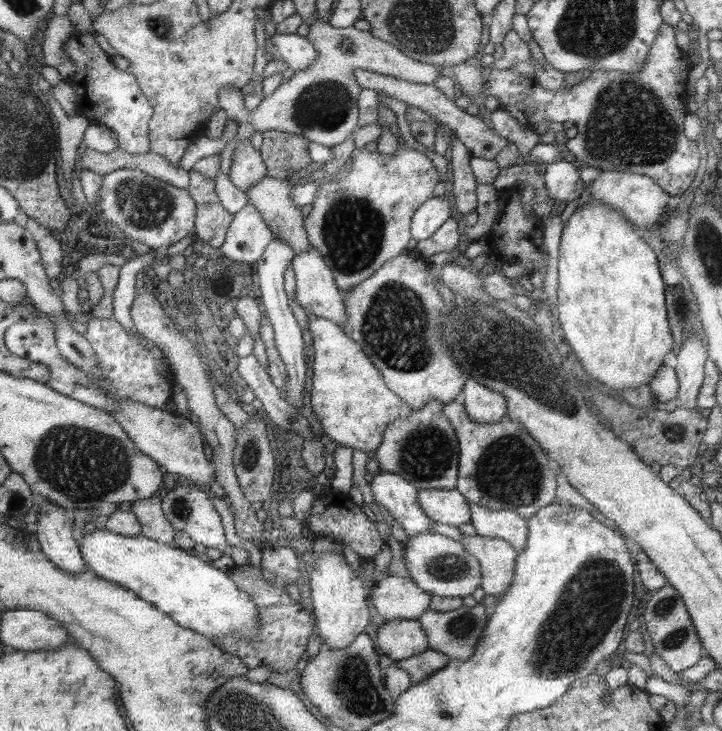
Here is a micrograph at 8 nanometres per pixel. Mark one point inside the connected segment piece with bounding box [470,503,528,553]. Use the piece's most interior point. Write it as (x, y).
(507, 525)

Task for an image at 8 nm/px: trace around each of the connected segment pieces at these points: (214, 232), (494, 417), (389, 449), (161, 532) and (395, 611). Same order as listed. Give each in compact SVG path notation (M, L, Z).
M187 168L186 191L195 204L193 228L199 240L206 242L211 247L220 247L233 215L221 206L213 179L209 178L211 194L193 194L193 182L197 182L197 174L199 172L193 172L191 168Z
M468 378L462 390L461 402L468 418L477 424L499 422L507 413L506 400L495 390L489 390L476 379Z
M429 400L424 408L412 410L407 418L396 418L390 422L374 456L379 471L400 475L418 491L455 489L459 473L459 442L443 410L443 403Z
M150 497L141 501L131 503L131 514L139 522L141 532L145 538L153 539L153 542L173 545L173 534L175 530L165 519L159 498Z
M390 574L383 579L376 577L373 589L370 592L371 603L373 603L377 614L382 616L385 621L397 618L417 621L429 609L428 606L431 604L431 596L421 590L421 587L417 586L417 583L413 582L411 577L397 577Z

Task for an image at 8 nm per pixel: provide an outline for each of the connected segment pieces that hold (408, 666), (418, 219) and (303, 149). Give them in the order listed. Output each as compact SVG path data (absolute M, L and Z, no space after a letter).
M428 648L421 654L394 661L394 663L401 670L405 670L411 679L411 684L417 684L447 666L450 660L448 656Z
M444 196L428 198L420 208L412 214L411 237L415 241L424 241L429 238L439 226L444 224L451 215L449 202Z
M265 130L261 137L258 151L259 157L267 167L266 176L285 179L297 170L312 168L308 140L301 138L301 135Z

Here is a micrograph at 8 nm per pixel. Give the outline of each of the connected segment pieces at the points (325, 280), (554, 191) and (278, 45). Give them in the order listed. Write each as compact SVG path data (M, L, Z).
M310 245L310 249L306 250L305 253L293 256L292 269L294 270L295 292L291 297L301 306L305 314L328 319L336 323L340 328L344 328L344 324L348 322L344 298L339 287L336 285L332 271L324 263L324 260L321 259L321 255L312 248L312 245Z
M570 158L544 165L543 186L547 196L563 204L573 202L584 187L577 171L575 161Z
M274 33L270 38L267 37L266 42L275 47L276 58L285 62L295 73L306 69L317 58L313 45L297 34Z

